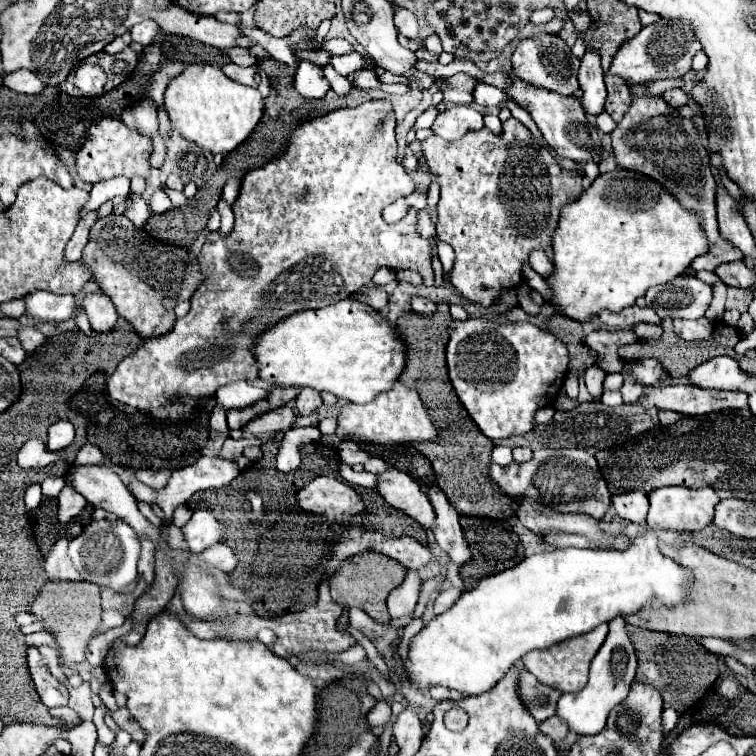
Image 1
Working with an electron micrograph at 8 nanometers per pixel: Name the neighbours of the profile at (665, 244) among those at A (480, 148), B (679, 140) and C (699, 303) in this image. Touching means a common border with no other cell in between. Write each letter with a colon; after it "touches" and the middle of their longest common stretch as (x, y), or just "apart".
A: touches (559, 219)
B: touches (681, 204)
C: touches (662, 283)

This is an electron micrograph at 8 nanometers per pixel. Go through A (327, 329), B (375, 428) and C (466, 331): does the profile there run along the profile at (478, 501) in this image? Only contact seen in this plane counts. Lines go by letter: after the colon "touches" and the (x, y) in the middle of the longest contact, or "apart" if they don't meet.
A: touches (404, 352)
B: touches (427, 412)
C: touches (455, 389)

